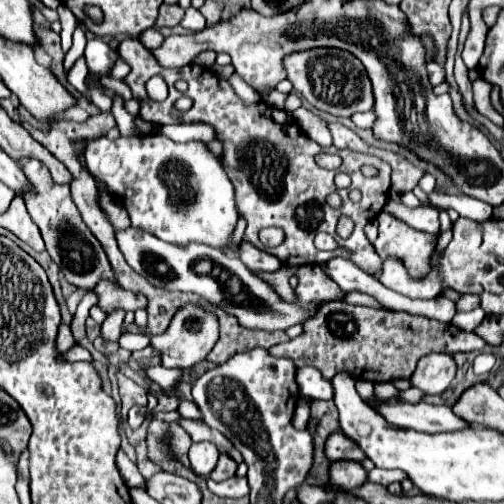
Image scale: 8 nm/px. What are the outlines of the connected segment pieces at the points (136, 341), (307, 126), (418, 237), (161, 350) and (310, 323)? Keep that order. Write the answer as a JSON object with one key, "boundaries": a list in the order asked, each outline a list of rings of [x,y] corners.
{"boundaries":[[[[126,333],[119,338],[118,342],[121,348],[137,351],[150,345],[150,337],[142,334]]],[[[299,107],[297,111],[293,111],[293,119],[297,121],[297,125],[321,147],[329,147],[331,145],[331,133],[325,125],[325,121],[321,121],[319,117],[315,117],[311,111],[307,111],[305,107]]],[[[387,211],[377,215],[379,221],[379,237],[373,241],[377,255],[381,259],[395,257],[405,263],[405,269],[413,279],[421,279],[421,275],[429,273],[429,259],[435,253],[437,235],[423,233],[411,229],[407,223],[399,221]]],[[[185,305],[181,311],[177,311],[169,329],[163,335],[151,337],[151,347],[159,355],[159,361],[163,367],[185,367],[185,369],[189,369],[191,365],[205,361],[205,357],[213,349],[217,337],[219,337],[219,331],[217,331],[215,315],[205,313],[203,309],[199,309],[195,305]]],[[[343,301],[327,303],[319,313],[303,323],[303,335],[269,349],[273,357],[289,357],[297,367],[311,365],[321,371],[323,379],[331,379],[339,371],[347,371],[355,379],[373,383],[409,379],[417,361],[429,353],[469,353],[481,351],[487,343],[475,333],[465,333],[455,325],[439,323],[421,315],[405,311],[373,309],[363,305],[349,305]]]]}

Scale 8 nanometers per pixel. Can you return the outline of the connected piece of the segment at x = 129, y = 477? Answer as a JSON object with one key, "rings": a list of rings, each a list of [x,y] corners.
{"rings":[[[119,449],[119,453],[117,453],[117,467],[119,467],[121,477],[127,481],[129,487],[133,487],[133,485],[141,485],[141,483],[143,483],[143,487],[145,487],[147,481],[141,477],[141,473],[137,471],[137,465],[129,461],[129,457],[123,453],[123,449]]]}

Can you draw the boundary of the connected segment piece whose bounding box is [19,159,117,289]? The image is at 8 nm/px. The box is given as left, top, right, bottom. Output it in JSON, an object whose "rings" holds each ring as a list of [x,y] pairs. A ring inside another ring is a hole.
{"rings":[[[21,159],[19,165],[21,165],[23,173],[27,175],[27,179],[31,181],[33,191],[35,191],[25,197],[27,211],[43,235],[47,253],[51,255],[51,259],[57,265],[61,265],[65,279],[71,285],[81,287],[81,289],[89,289],[89,281],[113,279],[113,283],[117,283],[117,279],[113,275],[113,267],[109,267],[109,259],[105,259],[105,251],[101,251],[101,243],[97,243],[97,239],[93,239],[93,233],[83,223],[79,209],[71,199],[69,185],[55,183],[49,169],[43,163],[39,163],[37,159]],[[75,263],[79,265],[77,271],[75,271]]]}

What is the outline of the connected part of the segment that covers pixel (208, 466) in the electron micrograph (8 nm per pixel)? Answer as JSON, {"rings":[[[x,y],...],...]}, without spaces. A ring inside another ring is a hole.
{"rings":[[[193,443],[191,449],[189,449],[189,461],[191,461],[191,469],[197,473],[197,475],[203,475],[207,477],[215,465],[217,465],[217,459],[219,459],[219,451],[213,443]]]}

